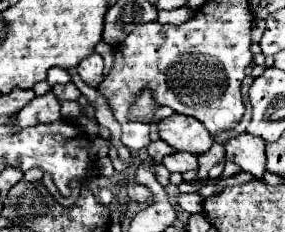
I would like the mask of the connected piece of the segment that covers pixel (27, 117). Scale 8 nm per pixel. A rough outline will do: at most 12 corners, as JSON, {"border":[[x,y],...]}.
{"border":[[53,93],[35,97],[17,115],[17,127],[61,119]]}

